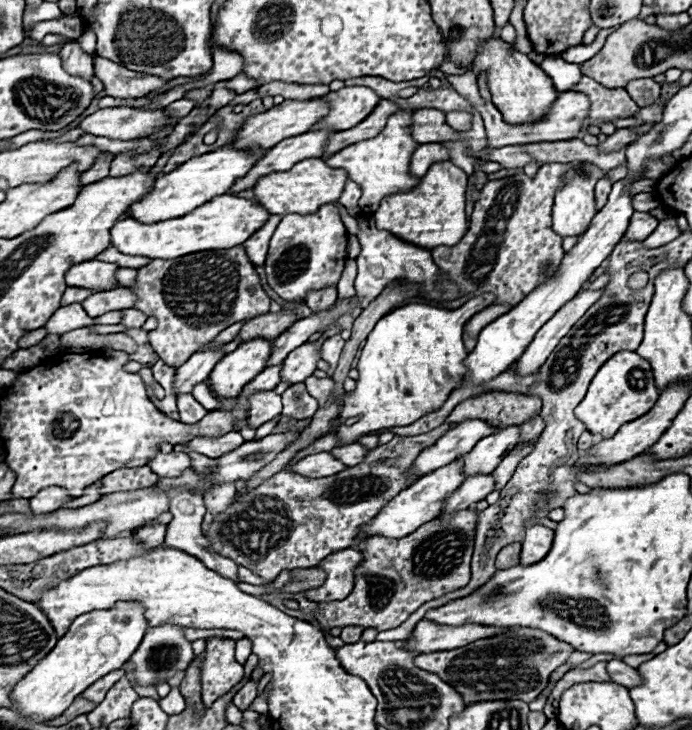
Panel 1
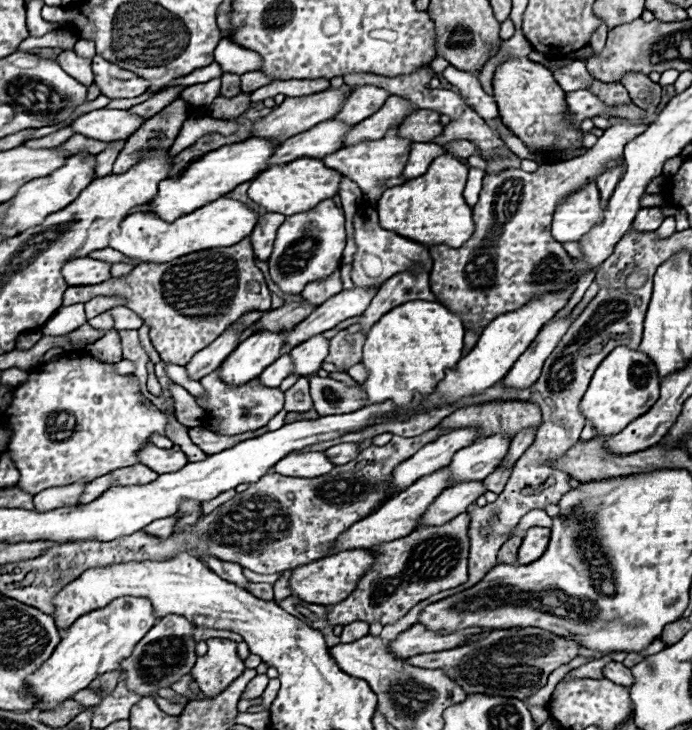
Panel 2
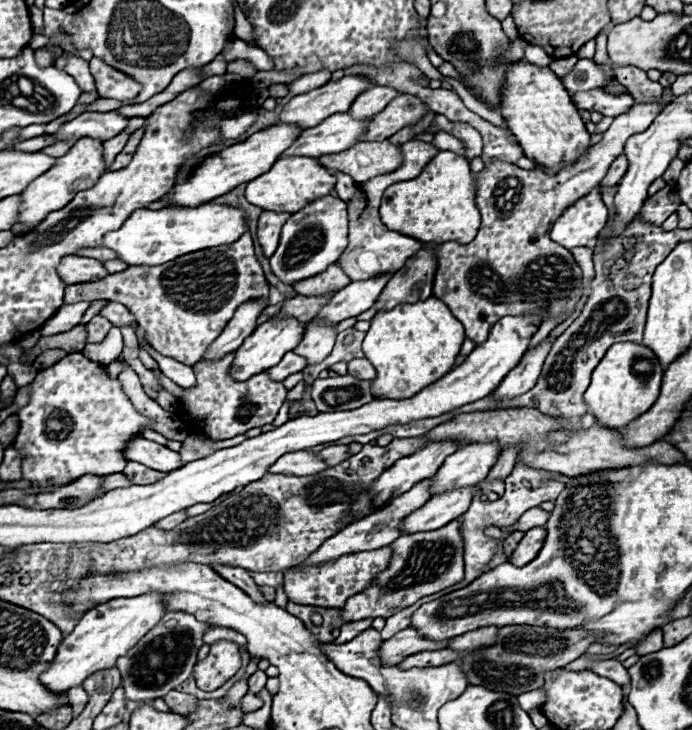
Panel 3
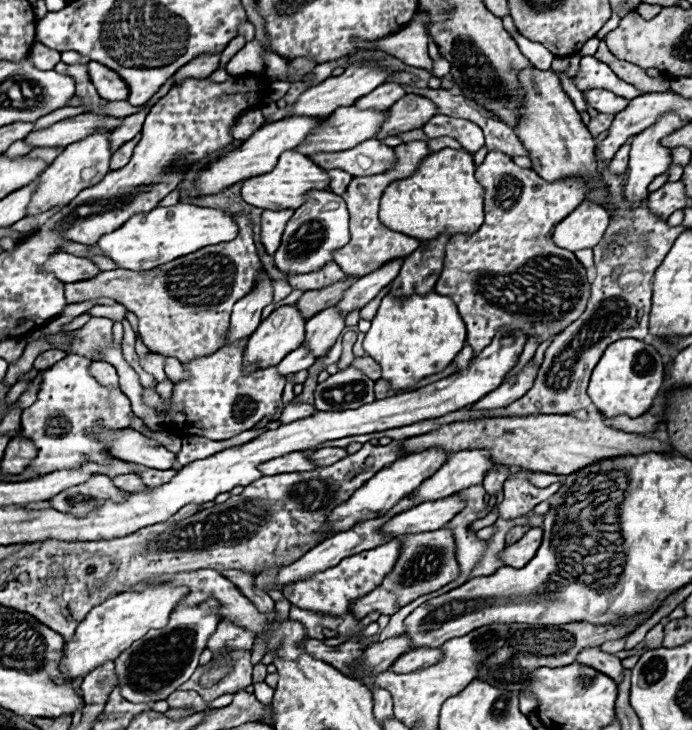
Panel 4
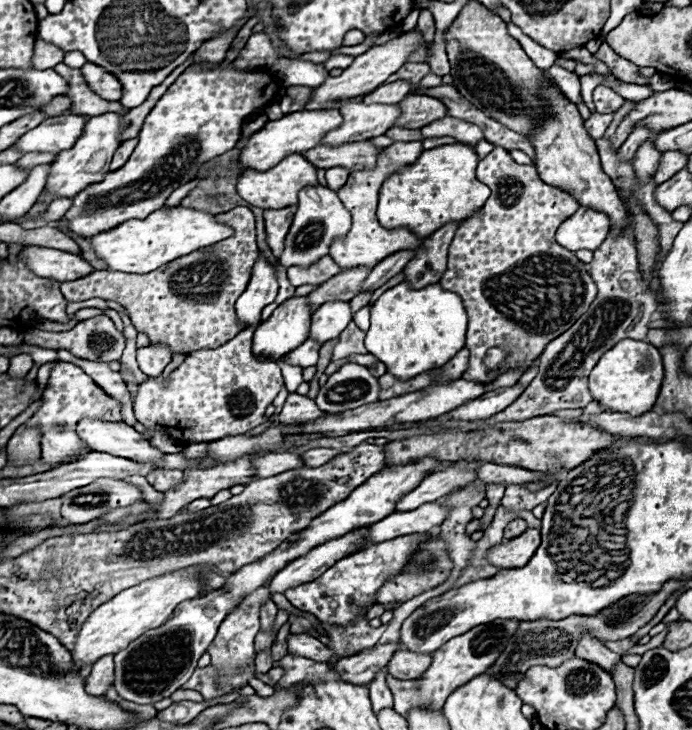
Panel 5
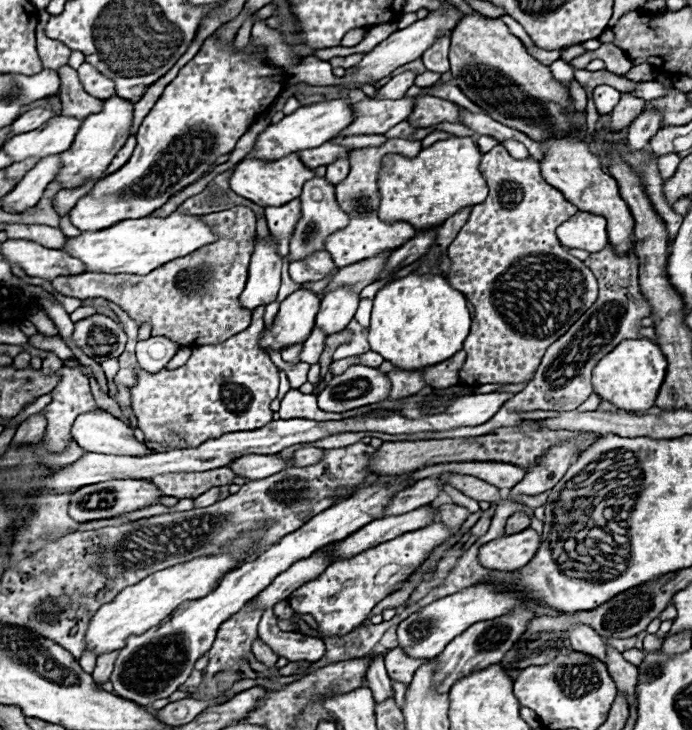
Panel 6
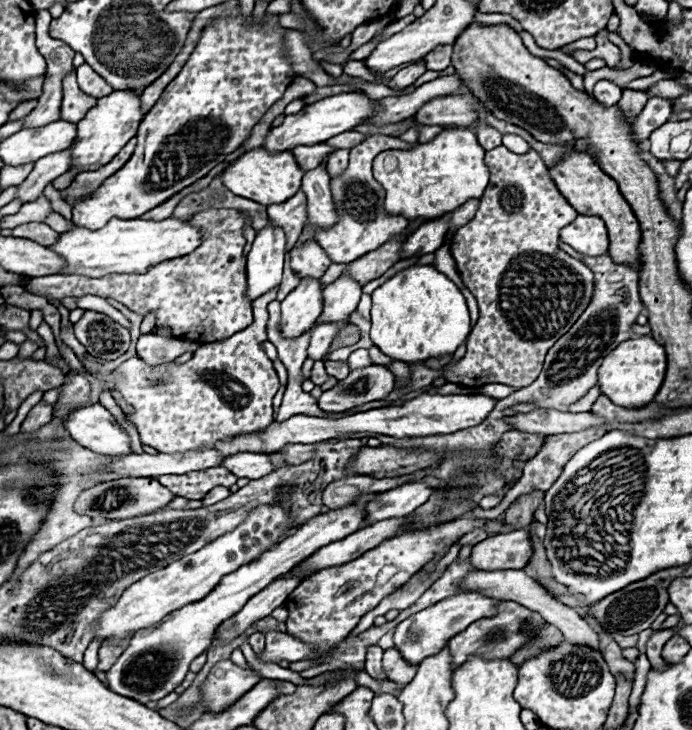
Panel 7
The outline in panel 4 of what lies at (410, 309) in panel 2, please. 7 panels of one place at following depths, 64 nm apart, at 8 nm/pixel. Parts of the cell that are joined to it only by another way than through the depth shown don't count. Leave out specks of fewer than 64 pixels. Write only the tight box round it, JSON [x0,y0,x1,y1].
[364,290,466,388]

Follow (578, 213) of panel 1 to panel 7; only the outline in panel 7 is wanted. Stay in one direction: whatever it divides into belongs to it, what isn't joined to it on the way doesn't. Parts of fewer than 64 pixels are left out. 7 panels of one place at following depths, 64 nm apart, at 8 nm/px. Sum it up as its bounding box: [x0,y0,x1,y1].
[560,216,608,256]

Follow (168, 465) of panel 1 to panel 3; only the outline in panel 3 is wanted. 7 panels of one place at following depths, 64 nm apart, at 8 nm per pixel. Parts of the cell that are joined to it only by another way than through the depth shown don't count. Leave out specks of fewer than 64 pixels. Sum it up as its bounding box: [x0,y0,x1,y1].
[124,436,182,472]

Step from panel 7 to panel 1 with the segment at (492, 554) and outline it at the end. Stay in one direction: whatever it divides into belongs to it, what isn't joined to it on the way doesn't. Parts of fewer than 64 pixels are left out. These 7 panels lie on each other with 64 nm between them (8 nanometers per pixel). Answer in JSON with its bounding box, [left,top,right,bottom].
[520,526,554,566]

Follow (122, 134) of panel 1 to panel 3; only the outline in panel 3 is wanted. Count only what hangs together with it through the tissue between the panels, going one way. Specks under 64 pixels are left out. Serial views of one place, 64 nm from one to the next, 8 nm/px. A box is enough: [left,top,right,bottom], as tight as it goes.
[44,112,128,142]

